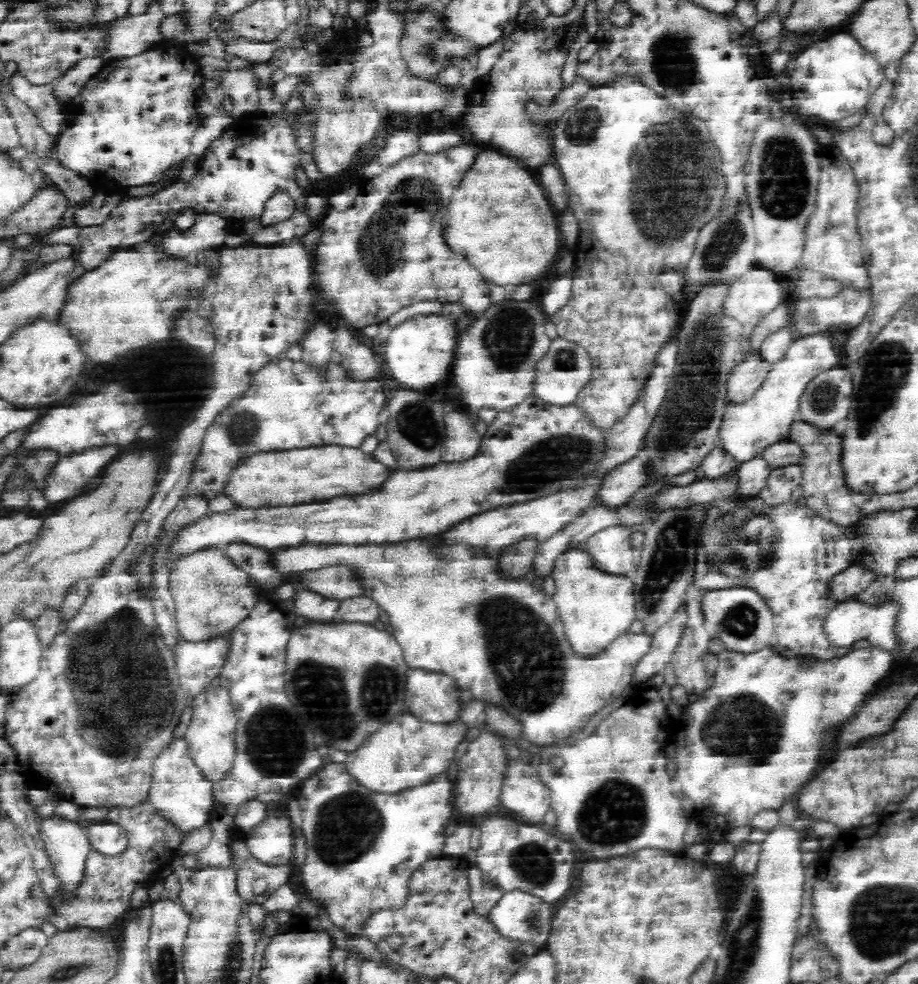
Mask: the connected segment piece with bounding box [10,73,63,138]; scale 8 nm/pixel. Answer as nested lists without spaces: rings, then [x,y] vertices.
[[[15,73],[10,76],[14,95],[33,112],[40,128],[48,136],[57,138],[61,132],[60,123],[63,117],[59,104],[52,97],[51,84],[35,86],[21,74]]]

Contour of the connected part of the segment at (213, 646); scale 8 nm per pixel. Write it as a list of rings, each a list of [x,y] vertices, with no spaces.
[[[178,633],[178,642],[171,651],[182,690],[189,699],[219,676],[228,651],[228,642],[221,637],[204,642],[189,642]]]

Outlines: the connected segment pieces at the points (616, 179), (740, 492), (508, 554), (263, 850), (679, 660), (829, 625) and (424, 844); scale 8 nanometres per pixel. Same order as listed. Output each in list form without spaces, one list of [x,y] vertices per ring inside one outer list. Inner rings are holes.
[[[629,74],[619,76],[609,85],[597,87],[564,112],[552,127],[552,148],[553,156],[558,160],[558,170],[566,185],[570,208],[574,210],[574,214],[580,222],[580,226],[578,226],[580,228],[580,242],[578,242],[578,250],[576,250],[572,298],[568,300],[566,308],[557,310],[547,317],[556,326],[560,338],[578,344],[590,357],[591,377],[578,393],[573,405],[588,417],[588,422],[596,430],[603,433],[609,431],[613,424],[624,418],[628,412],[628,407],[642,394],[645,389],[644,384],[652,372],[656,354],[658,354],[660,347],[672,338],[676,324],[680,324],[680,320],[682,320],[678,310],[674,310],[672,298],[660,288],[660,282],[656,276],[664,268],[683,270],[685,264],[690,260],[692,252],[694,252],[698,230],[716,216],[720,200],[725,193],[724,178],[722,178],[723,162],[718,156],[717,146],[714,146],[714,141],[710,140],[708,127],[702,120],[672,108],[670,102],[666,102],[662,96],[658,96],[652,88],[644,86],[638,77]]]
[[[759,456],[742,463],[737,468],[737,487],[731,496],[735,500],[744,500],[744,498],[756,498],[762,488],[764,488],[770,468]]]
[[[524,538],[516,544],[506,545],[500,552],[500,565],[507,578],[524,577],[531,571],[539,543]]]
[[[283,806],[271,809],[266,820],[244,836],[251,856],[266,864],[294,862],[294,836]]]
[[[702,594],[685,602],[687,614],[685,629],[678,647],[672,656],[671,665],[675,670],[678,684],[689,693],[702,695],[709,687],[709,674],[704,668],[704,658],[709,653],[711,635],[704,625]]]
[[[846,600],[842,603],[836,603],[822,617],[821,633],[826,637],[826,641],[836,648],[853,649],[855,642],[866,640],[871,646],[884,648],[890,651],[894,658],[898,658],[901,654],[897,654],[893,633],[896,611],[895,604],[874,608],[862,605],[860,602]]]
[[[326,764],[312,774],[310,780],[301,782],[298,804],[307,853],[299,886],[302,886],[302,893],[308,899],[324,907],[332,924],[349,937],[361,936],[361,924],[373,911],[402,906],[408,896],[407,884],[411,874],[424,861],[442,856],[441,848],[446,838],[444,828],[452,822],[450,802],[453,788],[447,774],[439,774],[437,778],[432,784],[416,786],[392,796],[372,794],[368,788],[356,784],[344,764]],[[314,778],[320,780],[316,790]]]

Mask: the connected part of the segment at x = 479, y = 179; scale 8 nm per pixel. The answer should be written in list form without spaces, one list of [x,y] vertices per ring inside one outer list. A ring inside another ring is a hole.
[[[486,150],[477,154],[468,174],[460,182],[458,190],[452,194],[452,202],[448,206],[448,214],[444,216],[444,242],[452,252],[464,254],[470,264],[476,266],[476,270],[482,274],[484,282],[490,284],[530,284],[538,276],[542,276],[558,256],[558,244],[560,244],[560,230],[556,214],[544,196],[544,190],[536,182],[536,178],[520,168],[515,159],[506,158],[506,155],[498,154],[494,150]]]

